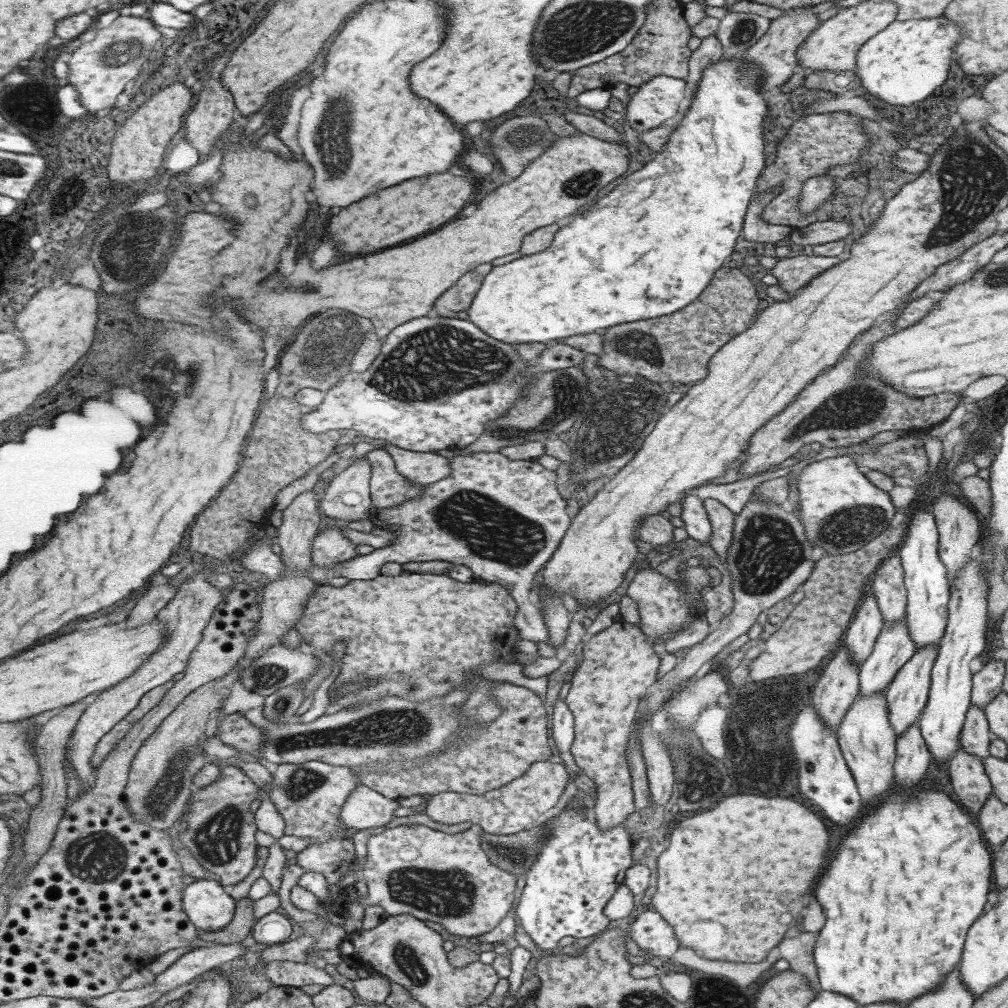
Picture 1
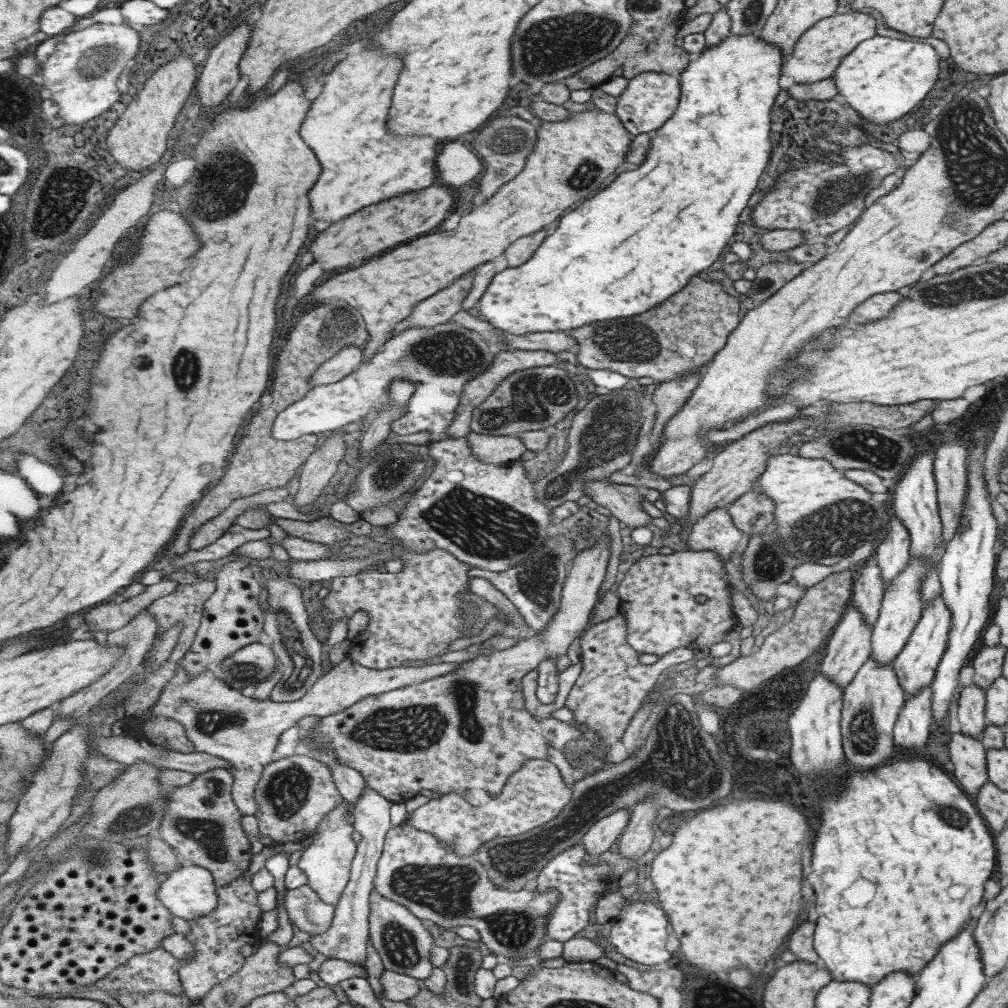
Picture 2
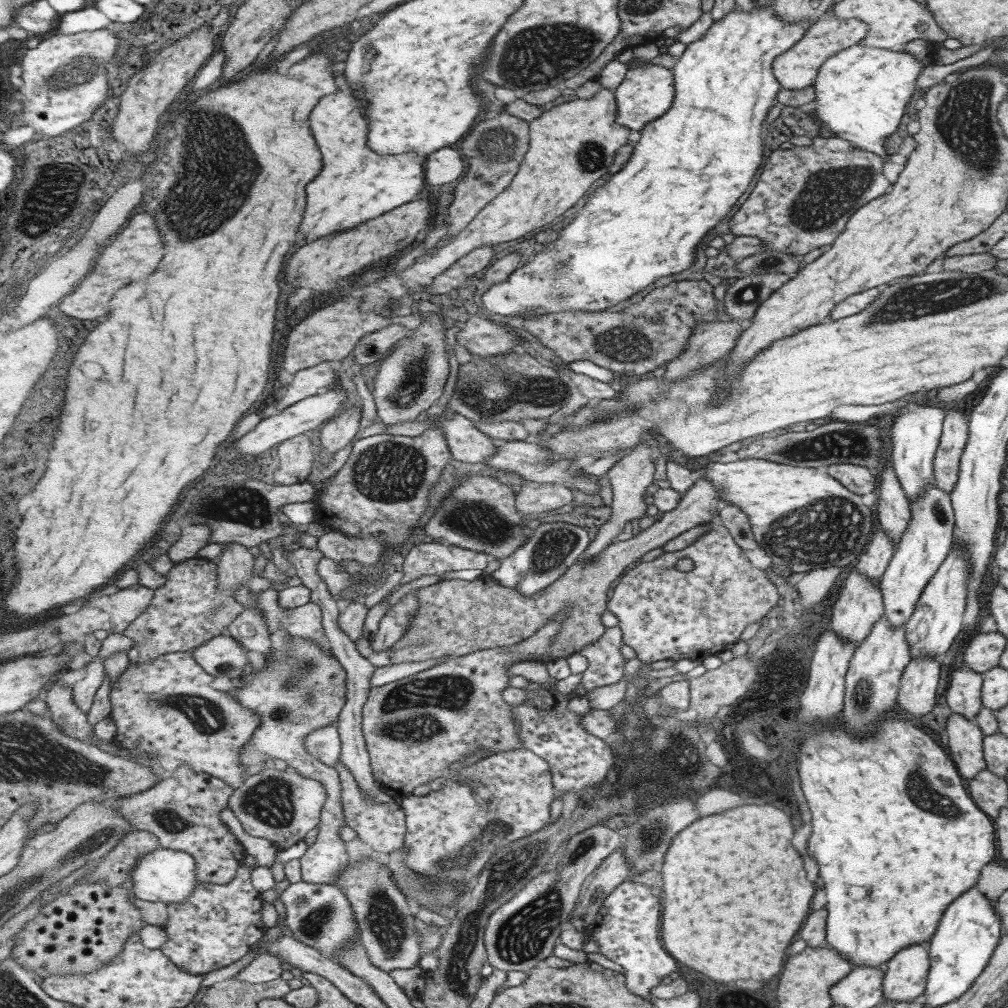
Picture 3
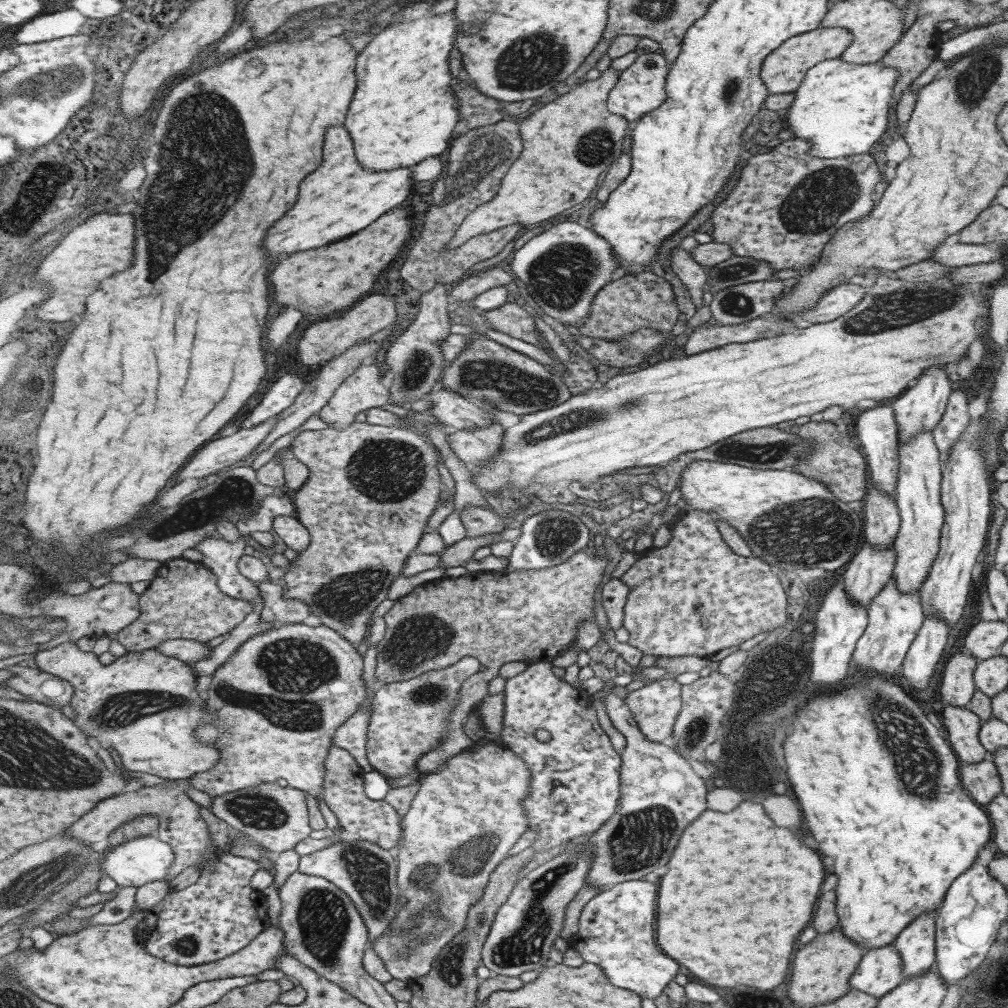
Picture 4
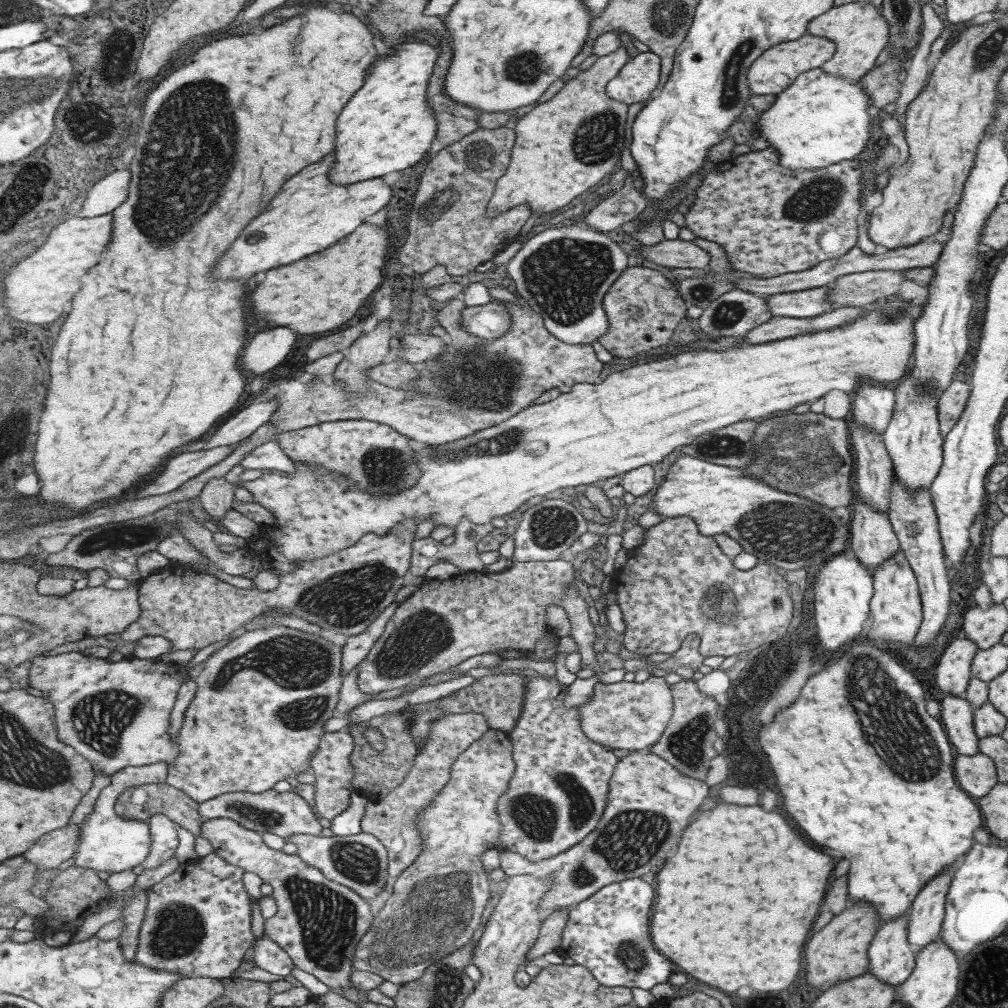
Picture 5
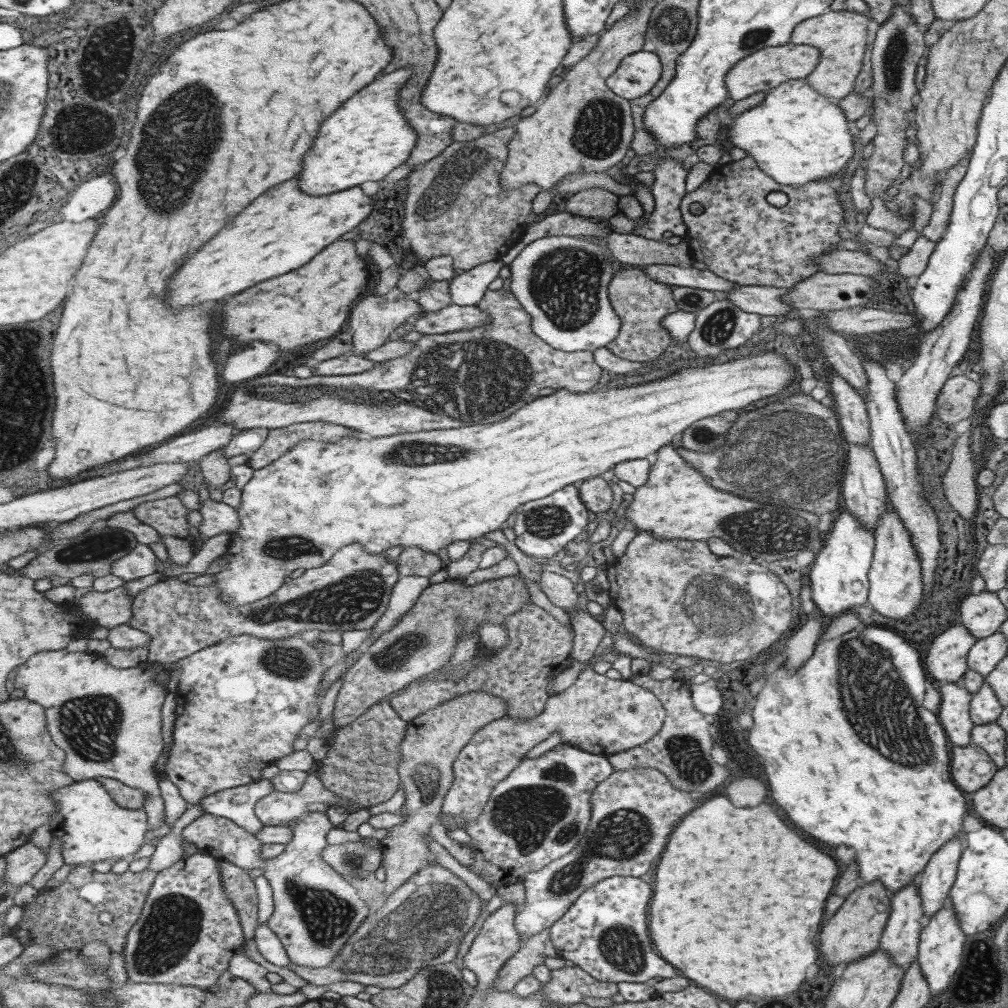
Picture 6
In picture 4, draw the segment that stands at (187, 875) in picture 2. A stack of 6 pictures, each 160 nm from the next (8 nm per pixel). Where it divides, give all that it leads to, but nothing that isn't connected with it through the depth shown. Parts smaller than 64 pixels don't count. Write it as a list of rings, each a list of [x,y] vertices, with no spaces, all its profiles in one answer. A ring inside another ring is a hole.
[[[147,835],[135,837],[123,841],[120,845],[113,847],[100,862],[100,868],[105,876],[108,875],[120,887],[143,886],[151,880],[171,880],[172,864],[174,863],[174,852],[172,846],[163,842],[159,835]]]

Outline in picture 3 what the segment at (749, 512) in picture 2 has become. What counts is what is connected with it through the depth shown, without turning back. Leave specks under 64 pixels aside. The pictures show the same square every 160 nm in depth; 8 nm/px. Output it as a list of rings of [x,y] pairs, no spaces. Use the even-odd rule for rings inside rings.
[[[725,504],[718,510],[717,520],[728,530],[734,543],[740,549],[753,550],[753,548],[757,547],[747,516],[743,514],[741,509],[737,509],[737,506]]]

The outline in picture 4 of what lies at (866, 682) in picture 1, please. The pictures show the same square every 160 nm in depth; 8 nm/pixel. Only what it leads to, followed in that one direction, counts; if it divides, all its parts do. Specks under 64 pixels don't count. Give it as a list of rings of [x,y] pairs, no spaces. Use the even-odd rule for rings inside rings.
[[[932,431],[917,433],[906,443],[897,443],[897,492],[896,508],[900,522],[892,542],[896,554],[892,576],[895,588],[901,594],[918,592],[928,574],[928,568],[936,557],[943,507],[940,503],[941,482],[939,454],[932,439]]]

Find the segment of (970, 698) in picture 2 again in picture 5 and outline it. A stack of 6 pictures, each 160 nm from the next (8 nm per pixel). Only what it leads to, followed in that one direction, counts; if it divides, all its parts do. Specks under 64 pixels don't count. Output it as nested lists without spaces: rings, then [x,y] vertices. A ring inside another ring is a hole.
[[[966,637],[955,638],[939,656],[933,672],[939,690],[956,697],[963,696],[970,679],[970,662],[976,655],[977,647]]]

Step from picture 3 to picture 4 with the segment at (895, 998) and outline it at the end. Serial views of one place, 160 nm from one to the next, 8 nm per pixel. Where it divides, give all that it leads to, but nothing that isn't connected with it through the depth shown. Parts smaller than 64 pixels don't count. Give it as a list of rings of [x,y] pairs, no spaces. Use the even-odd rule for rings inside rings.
[[[935,912],[916,916],[891,944],[895,954],[901,958],[903,982],[932,970],[935,961],[935,919]]]

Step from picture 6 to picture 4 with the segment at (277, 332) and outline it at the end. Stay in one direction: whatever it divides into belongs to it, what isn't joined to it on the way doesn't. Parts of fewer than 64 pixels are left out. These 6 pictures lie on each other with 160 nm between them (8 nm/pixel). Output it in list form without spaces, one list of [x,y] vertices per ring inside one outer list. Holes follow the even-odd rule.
[[[393,209],[385,216],[379,217],[375,224],[360,230],[351,238],[289,256],[273,270],[271,282],[275,288],[275,300],[287,308],[299,308],[314,322],[326,320],[331,316],[341,316],[341,312],[349,310],[373,290],[379,280],[379,274],[407,244],[407,238],[411,238],[413,230],[414,218],[411,218],[411,215],[412,213],[405,209]]]

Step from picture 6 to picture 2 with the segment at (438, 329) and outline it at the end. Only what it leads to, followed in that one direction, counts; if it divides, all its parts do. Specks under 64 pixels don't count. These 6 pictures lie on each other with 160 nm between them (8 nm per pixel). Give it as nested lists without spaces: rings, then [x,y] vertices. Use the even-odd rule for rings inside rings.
[[[695,276],[675,296],[651,310],[633,317],[590,322],[580,328],[566,330],[566,333],[576,342],[574,348],[570,348],[577,364],[583,368],[612,370],[628,379],[647,376],[660,383],[705,366],[740,321],[737,315],[740,306],[737,298],[723,292],[721,283]],[[699,314],[707,324],[711,318],[711,326],[723,328],[711,328],[713,334],[699,334]],[[673,340],[677,340],[677,344]]]

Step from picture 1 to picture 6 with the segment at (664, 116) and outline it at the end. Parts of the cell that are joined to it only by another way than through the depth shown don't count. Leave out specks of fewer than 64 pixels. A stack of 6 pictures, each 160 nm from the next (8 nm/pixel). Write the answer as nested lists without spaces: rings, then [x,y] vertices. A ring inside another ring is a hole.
[[[639,51],[623,57],[606,78],[609,90],[627,101],[646,95],[661,76],[662,66],[656,54]]]

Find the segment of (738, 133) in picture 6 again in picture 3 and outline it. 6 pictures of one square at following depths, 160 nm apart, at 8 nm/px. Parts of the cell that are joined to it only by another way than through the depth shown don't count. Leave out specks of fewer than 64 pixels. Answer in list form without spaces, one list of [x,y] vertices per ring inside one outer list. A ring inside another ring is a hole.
[[[854,45],[833,54],[827,58],[816,72],[812,87],[814,90],[813,104],[816,108],[811,110],[812,116],[820,126],[833,132],[833,136],[857,147],[863,151],[875,153],[881,162],[889,161],[888,154],[883,149],[885,138],[889,137],[897,128],[897,120],[905,112],[905,105],[915,90],[915,78],[925,67],[913,55],[901,53],[893,48],[891,50],[877,49],[863,45]]]

